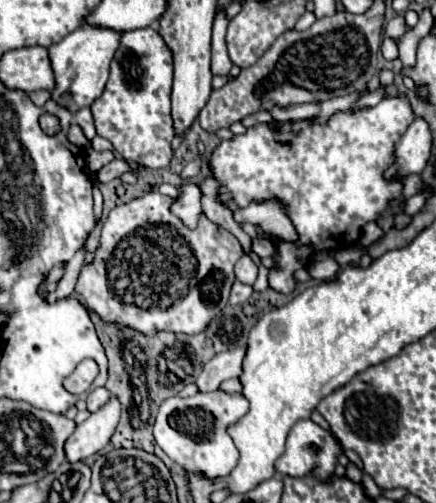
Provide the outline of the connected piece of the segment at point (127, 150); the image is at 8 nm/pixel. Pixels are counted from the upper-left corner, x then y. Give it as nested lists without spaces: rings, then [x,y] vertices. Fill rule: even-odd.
[[[152,28],[124,32],[120,48],[110,64],[110,78],[106,88],[102,96],[92,104],[98,134],[108,138],[126,162],[136,162],[146,168],[164,168],[172,158],[170,142],[174,138],[170,118],[170,90],[172,52],[166,48],[162,36],[158,36],[158,32]],[[132,72],[142,74],[138,78],[138,74]]]

